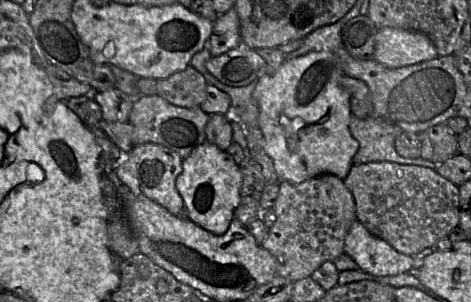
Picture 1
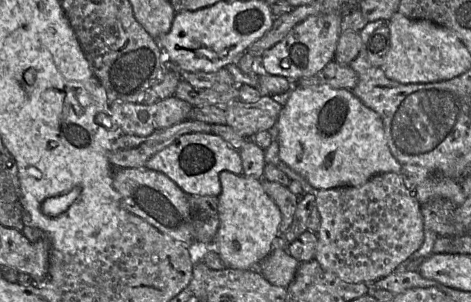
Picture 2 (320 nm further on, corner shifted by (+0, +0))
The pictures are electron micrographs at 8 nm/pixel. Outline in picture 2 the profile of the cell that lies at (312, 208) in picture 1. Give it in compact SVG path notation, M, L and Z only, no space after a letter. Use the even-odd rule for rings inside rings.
M381 173L360 186L321 189L315 198L320 227L314 260L345 282L372 283L393 273L424 242L421 203L401 173Z

